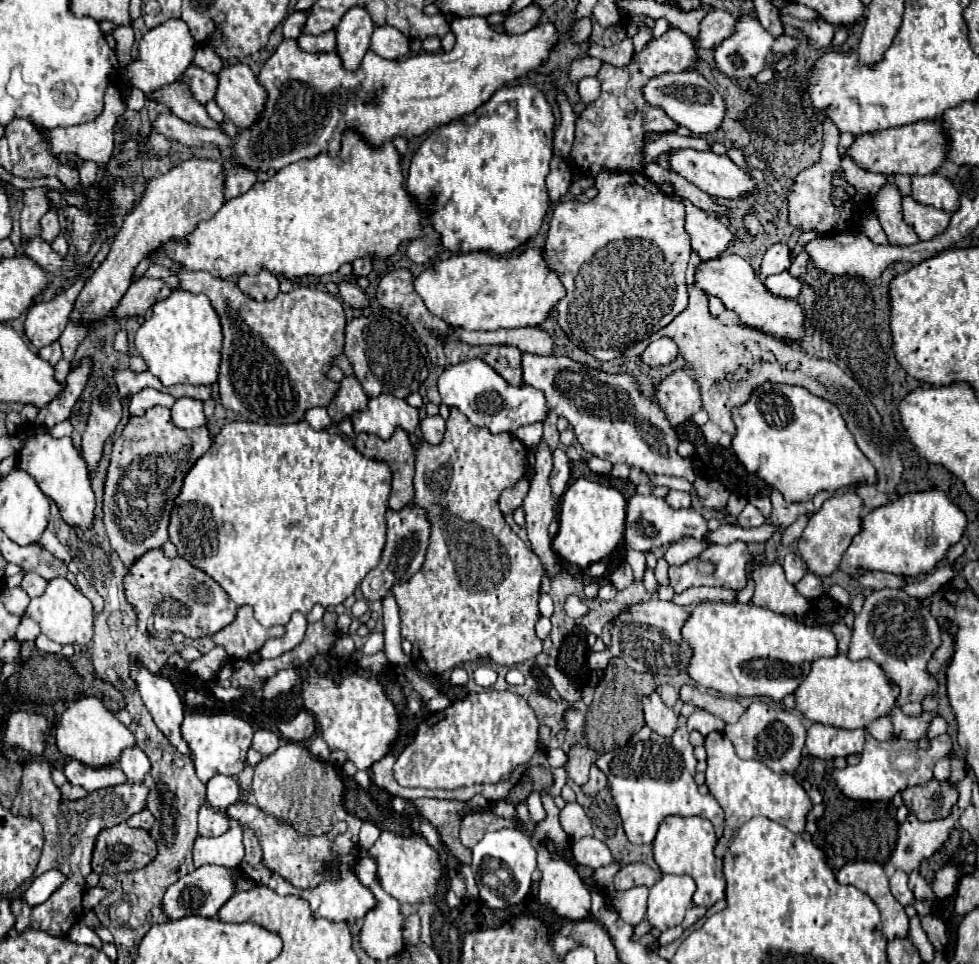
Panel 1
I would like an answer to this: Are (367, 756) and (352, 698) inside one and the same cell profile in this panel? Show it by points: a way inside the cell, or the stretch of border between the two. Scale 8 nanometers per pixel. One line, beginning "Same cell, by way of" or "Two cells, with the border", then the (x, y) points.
Same cell, by way of (367, 744), (356, 735), (344, 715)

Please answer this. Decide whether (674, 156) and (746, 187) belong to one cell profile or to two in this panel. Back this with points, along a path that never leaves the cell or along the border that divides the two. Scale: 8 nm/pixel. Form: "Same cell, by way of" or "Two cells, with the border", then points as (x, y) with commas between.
Same cell, by way of (712, 162)

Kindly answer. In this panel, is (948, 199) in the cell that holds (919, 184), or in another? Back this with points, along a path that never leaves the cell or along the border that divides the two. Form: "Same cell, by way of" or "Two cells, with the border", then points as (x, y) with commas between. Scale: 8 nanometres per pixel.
Same cell, by way of (935, 185), (944, 192)

